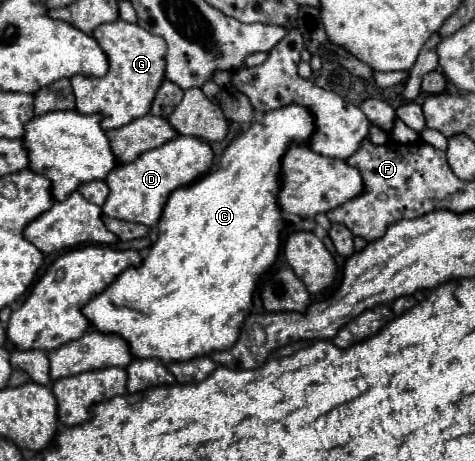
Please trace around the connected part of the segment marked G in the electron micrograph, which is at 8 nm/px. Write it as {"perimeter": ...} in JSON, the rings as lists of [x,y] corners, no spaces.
{"perimeter":[[[116,20],[112,24],[102,24],[100,28],[96,28],[94,38],[98,40],[98,44],[102,46],[102,50],[108,56],[108,62],[110,62],[108,74],[102,76],[102,78],[74,76],[70,82],[72,82],[72,88],[74,88],[74,96],[76,96],[76,110],[80,114],[96,114],[96,112],[100,112],[104,116],[102,128],[112,130],[112,128],[126,126],[132,120],[142,118],[142,116],[146,116],[150,112],[150,104],[152,104],[160,84],[164,82],[164,74],[166,74],[166,62],[164,62],[166,42],[160,36],[154,36],[148,30],[140,28],[138,24],[130,24],[130,22],[124,22],[124,20]]]}

